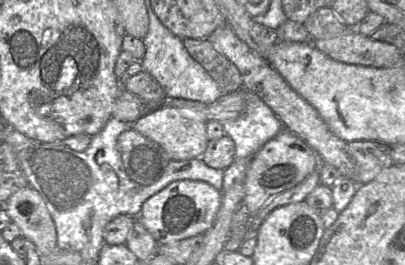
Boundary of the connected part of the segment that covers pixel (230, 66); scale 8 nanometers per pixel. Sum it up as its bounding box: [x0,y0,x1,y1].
[183,38,242,92]

